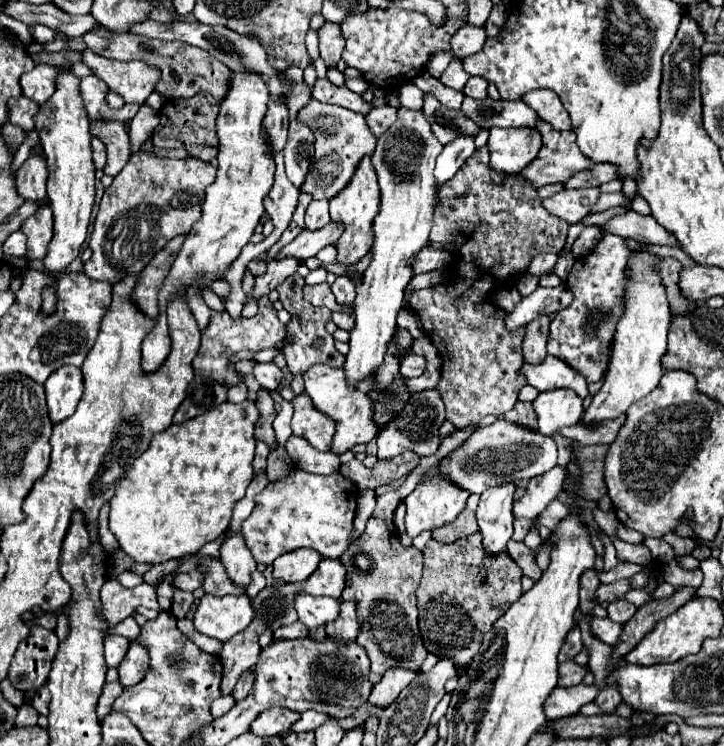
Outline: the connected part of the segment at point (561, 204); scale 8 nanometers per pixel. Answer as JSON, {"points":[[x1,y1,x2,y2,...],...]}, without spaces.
{"points":[[597,187,563,189,563,191,555,193,553,197,545,199,543,205,549,213,565,219,567,223,579,223,585,215,589,215,589,211,597,203,599,195,601,195,601,191]]}

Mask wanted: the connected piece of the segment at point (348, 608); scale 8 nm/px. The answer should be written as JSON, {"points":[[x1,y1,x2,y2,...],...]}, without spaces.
{"points":[[341,603,341,615,327,625,327,635,335,641,351,643,357,639,359,621,355,615,355,603]]}

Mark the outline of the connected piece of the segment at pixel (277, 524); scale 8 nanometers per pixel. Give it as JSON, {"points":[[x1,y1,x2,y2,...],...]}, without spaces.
{"points":[[293,469,287,479,269,483,255,497,255,509,243,523,241,533,255,561,263,565,273,565,279,555,301,547,311,547,327,559,339,559,351,545,355,511,357,488,340,472,323,477]]}

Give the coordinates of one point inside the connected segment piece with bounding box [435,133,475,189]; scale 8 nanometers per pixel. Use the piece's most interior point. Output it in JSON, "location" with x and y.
{"location":[461,147]}

